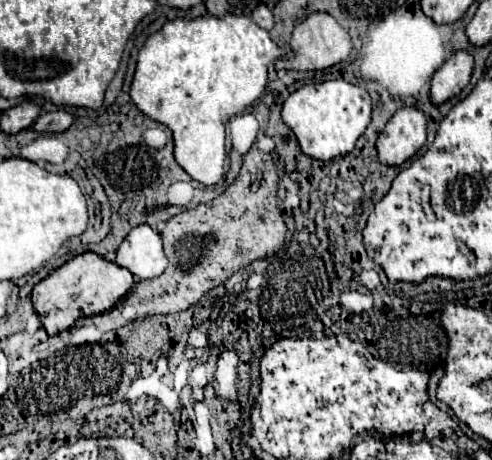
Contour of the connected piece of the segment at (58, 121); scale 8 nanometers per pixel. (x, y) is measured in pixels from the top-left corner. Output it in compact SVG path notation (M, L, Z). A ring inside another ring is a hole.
M55 110L55 112L47 112L47 114L41 114L35 122L35 130L37 132L63 132L71 126L73 122L73 116L65 110Z

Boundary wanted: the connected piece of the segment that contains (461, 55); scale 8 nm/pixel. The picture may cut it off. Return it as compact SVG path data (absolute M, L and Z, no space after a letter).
M465 50L455 52L431 78L431 90L429 90L431 104L439 106L449 98L457 96L469 84L471 70L473 70L473 56Z

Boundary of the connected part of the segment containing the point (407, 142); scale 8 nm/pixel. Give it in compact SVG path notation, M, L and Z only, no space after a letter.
M401 108L377 138L377 156L387 166L399 166L425 144L427 122L417 108Z

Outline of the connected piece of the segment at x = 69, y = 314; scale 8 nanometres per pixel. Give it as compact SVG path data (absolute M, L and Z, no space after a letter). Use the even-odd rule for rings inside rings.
M93 252L79 254L65 262L61 268L53 270L47 278L43 278L31 292L33 308L49 336L67 330L75 324L75 320L107 312L113 308L133 286L133 276L129 270L109 262Z

